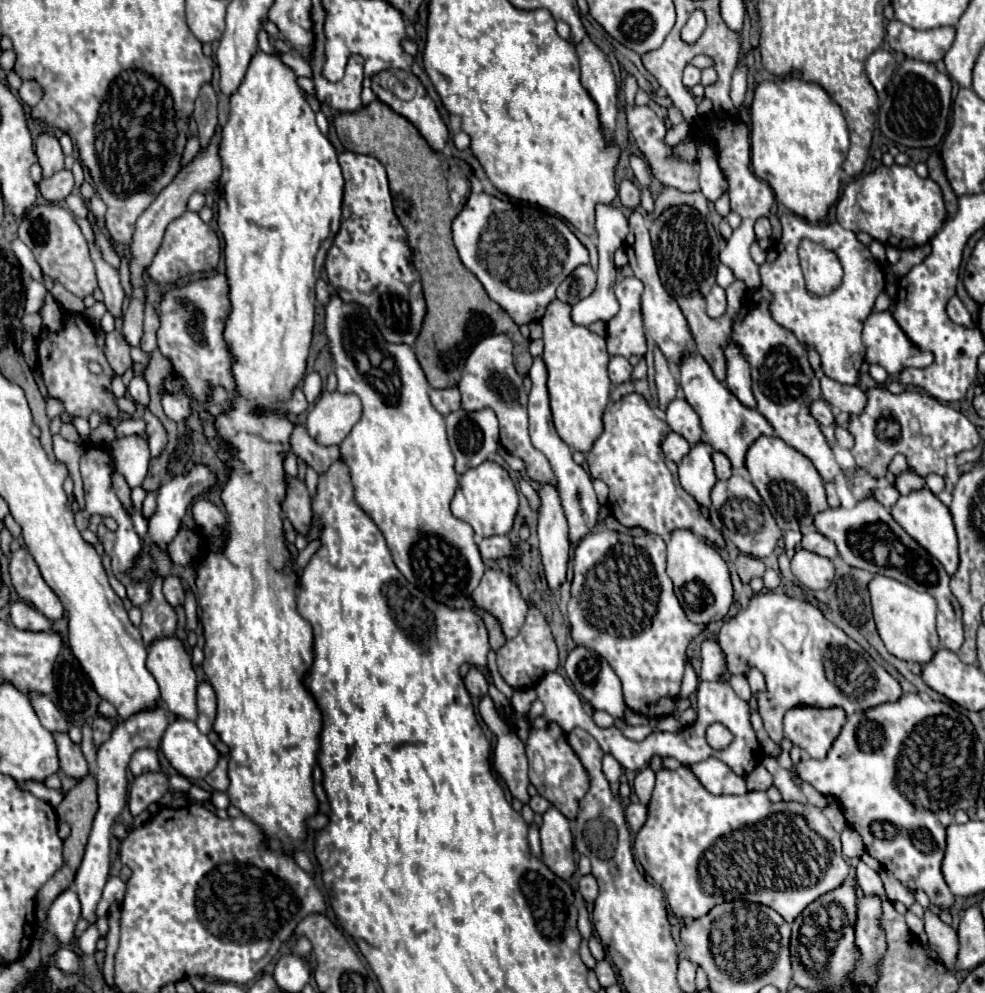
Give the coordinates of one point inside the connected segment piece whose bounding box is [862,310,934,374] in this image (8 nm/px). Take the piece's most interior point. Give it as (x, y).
(885, 343)

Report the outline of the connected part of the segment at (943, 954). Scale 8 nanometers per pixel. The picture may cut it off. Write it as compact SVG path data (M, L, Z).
M930 908L924 910L924 930L928 936L928 946L938 952L938 956L942 958L944 966L956 974L954 970L954 960L956 960L956 952L958 952L958 936L956 930L950 924L944 924L936 912L932 912Z

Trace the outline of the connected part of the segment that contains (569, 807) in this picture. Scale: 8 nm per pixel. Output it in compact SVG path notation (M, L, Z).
M548 724L544 730L536 730L531 726L530 738L526 742L526 756L530 762L530 782L536 786L538 794L556 806L566 818L576 818L578 802L590 788L590 776L584 772L576 752L572 752L566 740L566 732L558 724Z

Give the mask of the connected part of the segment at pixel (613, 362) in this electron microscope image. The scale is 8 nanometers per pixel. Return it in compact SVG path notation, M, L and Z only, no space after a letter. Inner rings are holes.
M612 356L610 358L610 364L608 364L608 376L614 384L622 384L622 382L628 382L630 380L630 372L632 372L632 366L630 362L624 358L624 356Z

